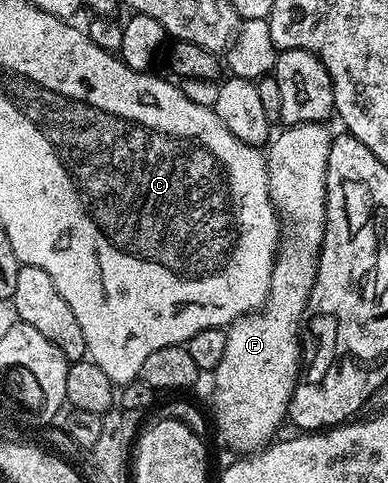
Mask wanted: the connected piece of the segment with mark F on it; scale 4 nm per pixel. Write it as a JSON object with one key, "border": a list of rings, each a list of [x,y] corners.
{"border":[[[303,123],[302,125],[294,125],[293,127],[285,126],[284,131],[280,131],[271,136],[270,142],[266,147],[266,158],[268,160],[268,192],[272,198],[272,203],[276,206],[277,212],[286,220],[286,238],[281,242],[274,261],[274,269],[270,273],[270,289],[268,290],[268,299],[263,307],[258,311],[253,311],[248,315],[243,315],[241,319],[236,319],[229,327],[226,328],[228,336],[226,337],[226,349],[222,349],[222,357],[218,361],[215,371],[211,372],[210,379],[216,386],[216,392],[212,395],[212,403],[216,406],[216,419],[214,415],[214,427],[220,430],[220,435],[233,447],[234,450],[240,451],[236,453],[253,454],[273,440],[273,435],[280,427],[282,421],[287,418],[290,397],[296,387],[299,370],[302,366],[302,343],[300,340],[300,332],[302,329],[304,310],[308,304],[310,297],[310,289],[316,280],[318,273],[318,261],[320,260],[320,250],[322,249],[322,241],[324,240],[324,226],[326,225],[326,197],[328,190],[326,189],[326,165],[330,157],[330,145],[334,138],[333,132],[327,131],[324,123]]]}

